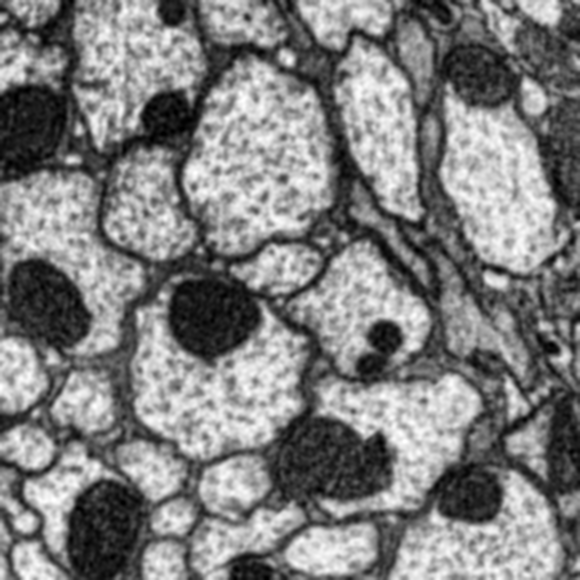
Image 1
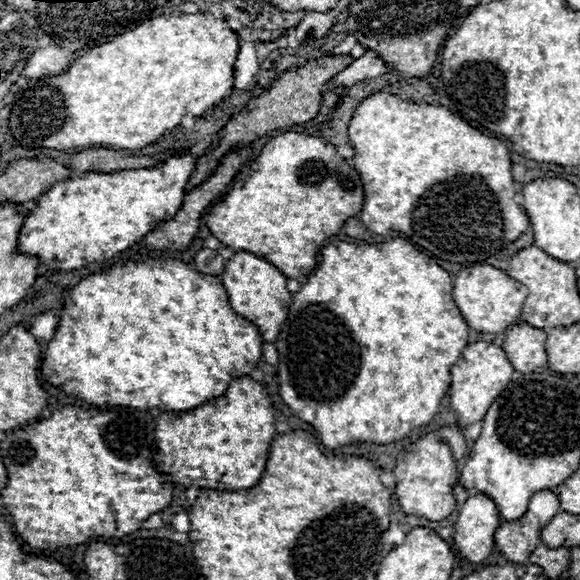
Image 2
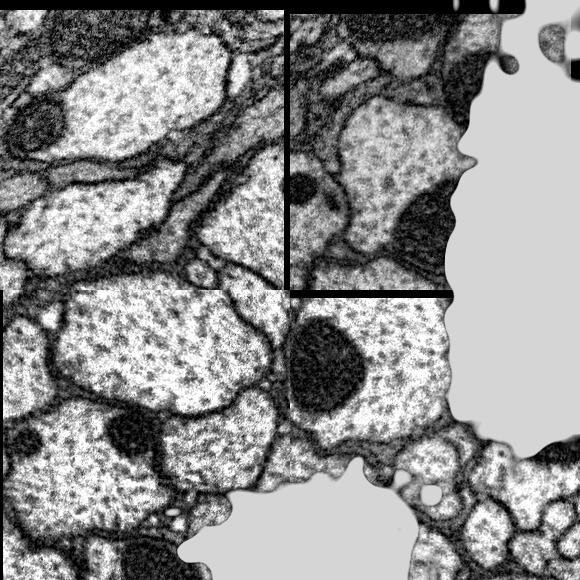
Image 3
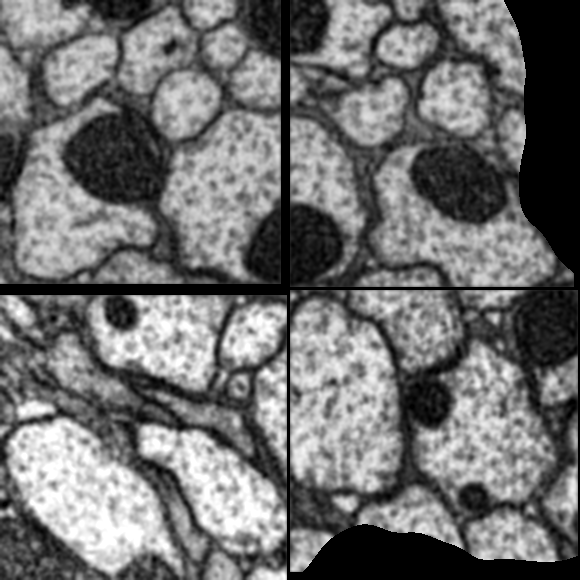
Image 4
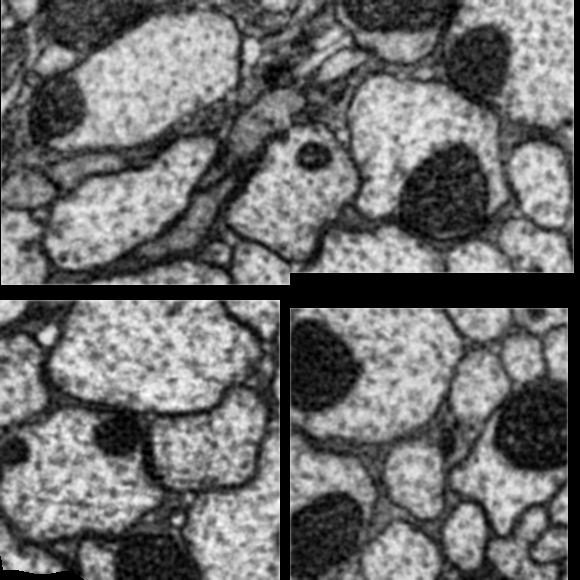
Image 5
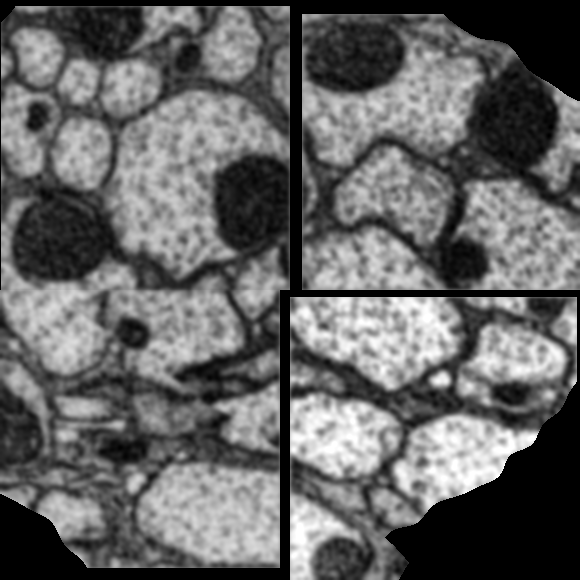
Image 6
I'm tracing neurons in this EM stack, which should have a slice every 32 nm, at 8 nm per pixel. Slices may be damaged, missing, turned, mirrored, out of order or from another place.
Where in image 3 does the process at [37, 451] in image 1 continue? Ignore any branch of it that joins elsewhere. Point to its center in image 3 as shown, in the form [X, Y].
[485, 534]

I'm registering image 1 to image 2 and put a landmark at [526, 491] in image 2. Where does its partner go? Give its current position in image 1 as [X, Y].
[43, 508]

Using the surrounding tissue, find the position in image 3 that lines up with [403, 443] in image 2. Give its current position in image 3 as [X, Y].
[402, 444]

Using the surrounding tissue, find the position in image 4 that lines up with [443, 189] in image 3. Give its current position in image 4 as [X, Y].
[77, 169]

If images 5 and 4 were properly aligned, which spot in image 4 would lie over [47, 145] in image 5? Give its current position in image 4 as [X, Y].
[180, 577]

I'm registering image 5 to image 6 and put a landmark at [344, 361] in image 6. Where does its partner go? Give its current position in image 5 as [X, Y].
[152, 275]

